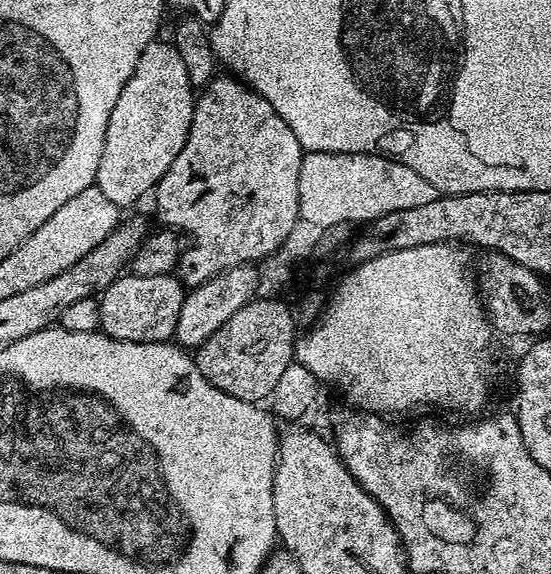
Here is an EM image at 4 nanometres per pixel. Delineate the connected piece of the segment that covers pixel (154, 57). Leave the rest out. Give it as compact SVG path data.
M169 41L148 44L134 74L118 96L98 162L95 187L119 208L153 191L185 145L193 120L195 93L177 48Z

